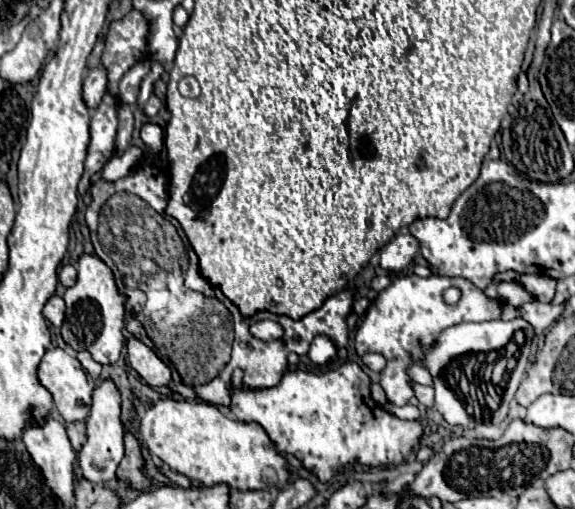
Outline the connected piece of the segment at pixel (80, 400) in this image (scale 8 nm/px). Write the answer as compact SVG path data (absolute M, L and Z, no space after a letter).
M49 348L39 364L39 382L51 392L55 408L59 410L59 414L63 416L65 422L87 420L93 386L89 384L85 370L75 356L69 356L63 348Z

